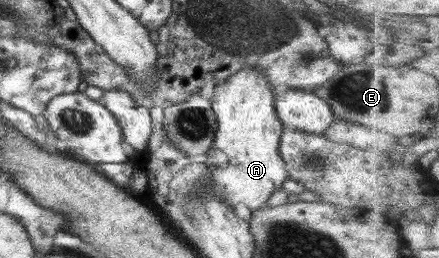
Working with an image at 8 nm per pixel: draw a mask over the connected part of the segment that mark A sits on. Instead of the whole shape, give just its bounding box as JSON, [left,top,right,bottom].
[203,67,288,212]

